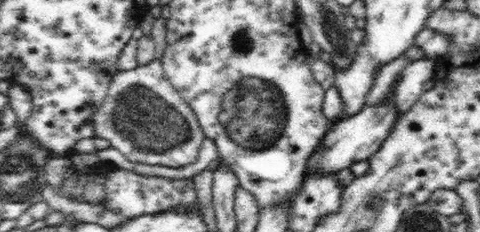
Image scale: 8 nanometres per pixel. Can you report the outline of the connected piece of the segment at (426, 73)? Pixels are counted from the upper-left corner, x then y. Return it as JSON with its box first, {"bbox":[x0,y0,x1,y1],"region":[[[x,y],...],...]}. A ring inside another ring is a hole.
{"bbox":[393,57,436,113],"region":[[[427,57],[411,60],[407,66],[406,69],[403,69],[393,89],[393,102],[400,113],[409,111],[415,105],[419,95],[424,92],[423,84],[430,80],[433,81],[436,73],[434,60]]]}

